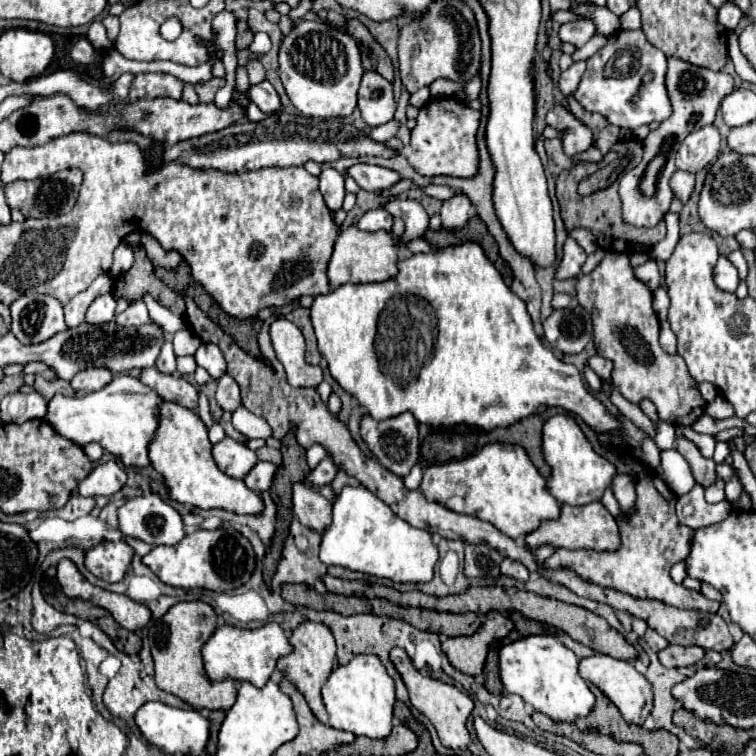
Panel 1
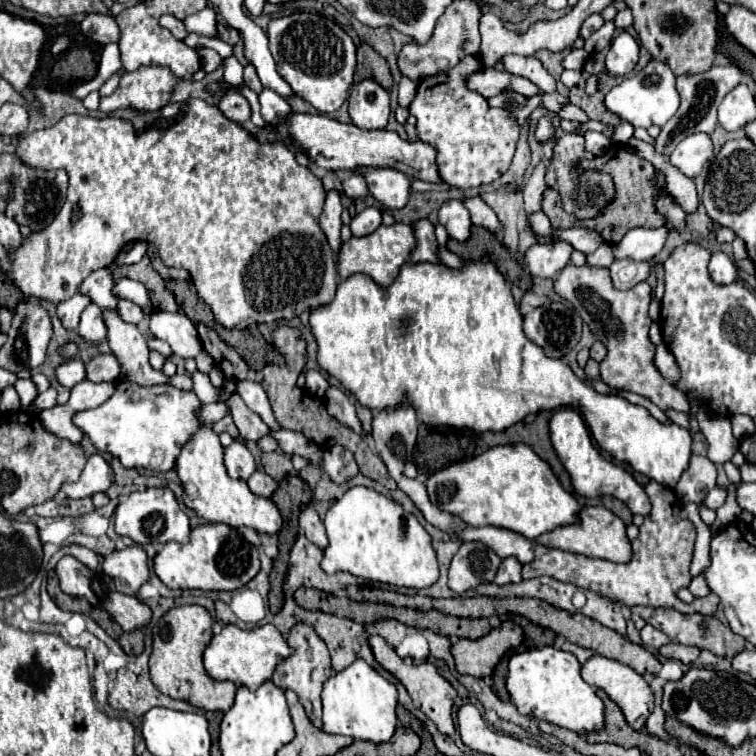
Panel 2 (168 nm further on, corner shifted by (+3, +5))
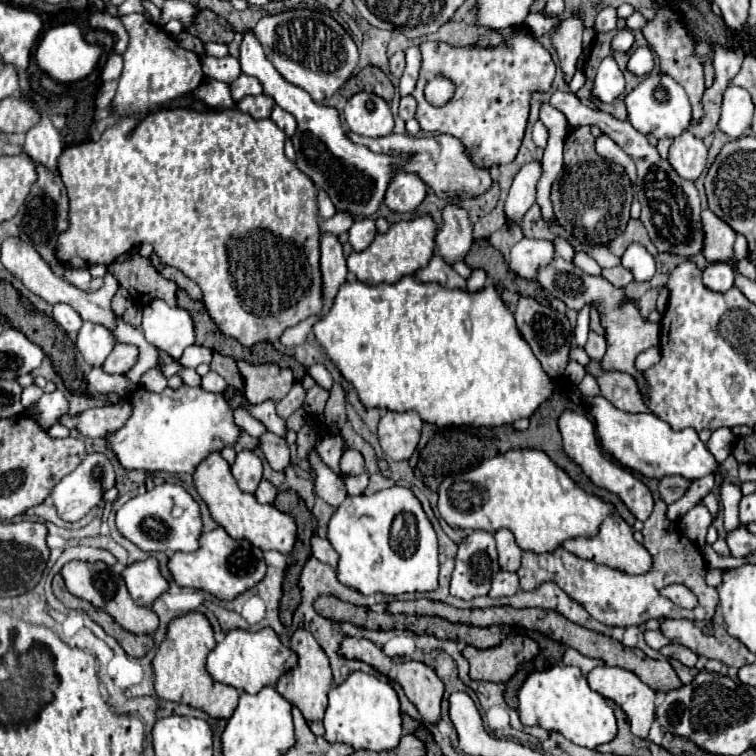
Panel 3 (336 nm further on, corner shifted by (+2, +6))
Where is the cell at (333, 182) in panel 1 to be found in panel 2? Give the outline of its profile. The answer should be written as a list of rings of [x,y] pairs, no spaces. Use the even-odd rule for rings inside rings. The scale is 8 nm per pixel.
[[[329,191],[327,199],[325,199],[325,207],[321,213],[321,229],[333,249],[335,255],[339,255],[341,251],[341,201],[339,201],[339,193],[337,191]]]

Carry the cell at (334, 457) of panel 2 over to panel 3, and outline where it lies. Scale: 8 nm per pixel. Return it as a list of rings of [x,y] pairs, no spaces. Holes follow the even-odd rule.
[[[362,472],[360,476],[352,476],[352,474],[342,474],[342,482],[348,490],[348,494],[362,494],[366,484],[368,484],[368,472]]]

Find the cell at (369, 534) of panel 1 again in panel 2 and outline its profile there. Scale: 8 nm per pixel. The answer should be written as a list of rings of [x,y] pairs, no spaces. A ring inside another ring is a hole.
[[[353,487],[331,505],[323,523],[329,547],[323,553],[321,567],[329,575],[347,571],[367,581],[413,589],[429,587],[439,579],[437,557],[429,533],[413,513],[405,513],[391,497],[367,487]]]

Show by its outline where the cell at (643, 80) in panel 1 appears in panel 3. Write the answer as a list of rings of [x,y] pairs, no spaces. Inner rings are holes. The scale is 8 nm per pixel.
[[[654,72],[648,74],[632,92],[626,94],[624,102],[626,102],[626,110],[628,110],[628,120],[632,122],[632,126],[636,130],[640,130],[642,134],[654,134],[658,140],[680,136],[686,130],[686,126],[692,118],[692,108],[690,108],[686,92],[668,74],[654,74]],[[656,86],[662,86],[666,90],[664,100],[654,98],[654,88]]]

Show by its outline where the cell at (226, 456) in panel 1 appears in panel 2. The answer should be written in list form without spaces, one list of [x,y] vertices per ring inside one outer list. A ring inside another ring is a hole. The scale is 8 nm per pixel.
[[[233,441],[225,449],[225,467],[227,467],[229,477],[243,479],[243,481],[247,481],[253,475],[253,471],[257,471],[255,457],[241,441]]]

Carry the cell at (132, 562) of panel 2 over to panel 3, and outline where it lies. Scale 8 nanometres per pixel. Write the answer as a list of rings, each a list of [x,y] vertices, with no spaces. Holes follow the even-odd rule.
[[[152,556],[126,566],[122,578],[138,606],[152,606],[152,602],[168,590],[168,582],[158,570],[158,560]]]

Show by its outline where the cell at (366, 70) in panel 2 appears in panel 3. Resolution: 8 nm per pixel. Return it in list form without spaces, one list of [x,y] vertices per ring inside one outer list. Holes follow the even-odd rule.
[[[366,66],[362,68],[356,76],[352,76],[346,86],[340,90],[346,98],[350,98],[352,94],[356,94],[358,90],[366,90],[366,92],[374,92],[378,96],[382,96],[386,102],[392,100],[394,96],[394,86],[388,80],[388,76],[378,68],[378,66]]]

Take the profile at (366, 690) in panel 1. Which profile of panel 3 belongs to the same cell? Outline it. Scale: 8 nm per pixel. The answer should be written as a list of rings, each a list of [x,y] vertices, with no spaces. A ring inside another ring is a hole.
[[[352,672],[342,684],[334,686],[328,694],[328,708],[324,716],[324,738],[328,742],[344,742],[354,750],[392,750],[398,746],[402,736],[402,718],[400,718],[400,700],[396,690],[366,672]]]

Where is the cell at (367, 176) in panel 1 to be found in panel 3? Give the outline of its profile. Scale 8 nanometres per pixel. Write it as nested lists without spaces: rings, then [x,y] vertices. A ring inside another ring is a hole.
[[[398,172],[388,184],[384,204],[392,212],[410,212],[424,200],[426,190],[426,184],[416,174]]]

